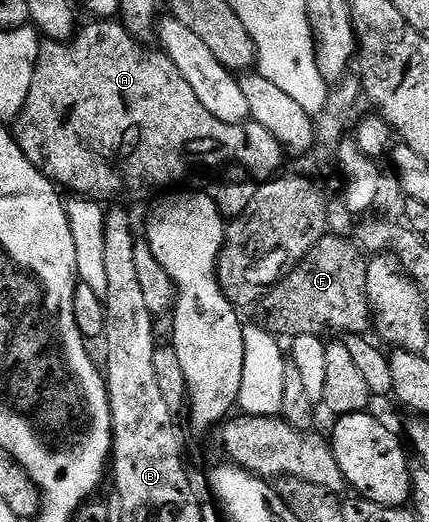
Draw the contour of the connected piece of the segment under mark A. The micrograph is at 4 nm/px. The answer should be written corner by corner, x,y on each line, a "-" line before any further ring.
94,19
91,22
87,29
85,26
71,41
46,39
38,47
38,61
34,64
32,87
28,91
28,99
26,105
22,108
20,118
22,134
19,132
16,140
21,145
26,158
44,176
53,179
63,190
71,189
71,194
99,203
106,203
109,197
114,197
118,193
116,186
106,185
106,173
110,172
118,173
119,179
130,189
140,188
145,181
154,189
162,189
165,185
174,185
177,181
185,179
186,172
193,165
207,165
210,169
216,168
217,165
237,167
239,170
245,170
246,173
259,182
267,182
271,178
279,176
280,170
278,168
282,165
282,157
284,158
284,146
277,137
272,135
272,131
268,131
268,127
257,125
255,121
249,119
243,121
240,125
224,123
220,119
216,119
216,115
212,115
212,111
206,110
204,103
200,103
200,99
196,99
192,87
188,87
188,83
184,80
184,75
180,75
180,71
176,71
176,63
172,63
172,59
166,56
165,53
161,51
153,53
152,50
145,49
142,46
143,42
126,30
126,26
122,24
121,20

